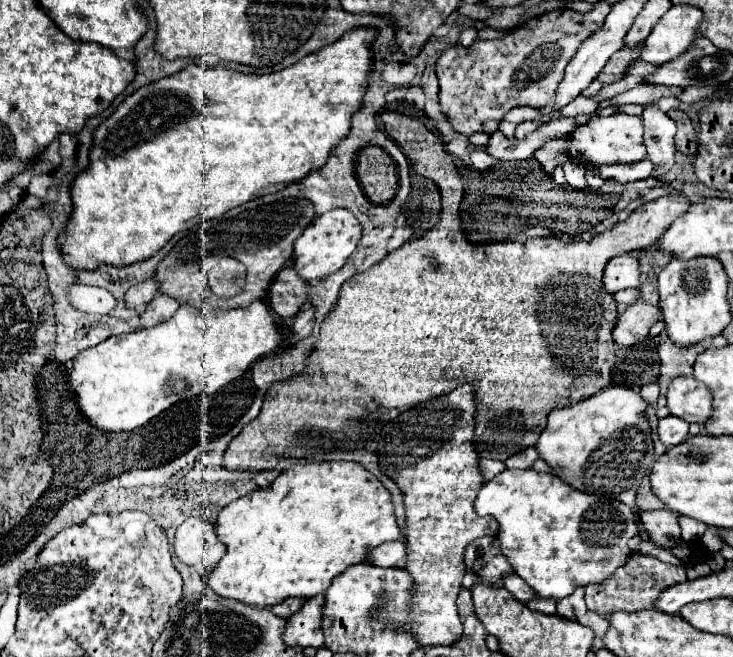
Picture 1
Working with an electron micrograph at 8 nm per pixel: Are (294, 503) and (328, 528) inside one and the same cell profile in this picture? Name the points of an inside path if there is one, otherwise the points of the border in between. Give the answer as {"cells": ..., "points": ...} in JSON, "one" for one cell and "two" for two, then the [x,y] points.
{"cells":"one","points":[[311,512]]}

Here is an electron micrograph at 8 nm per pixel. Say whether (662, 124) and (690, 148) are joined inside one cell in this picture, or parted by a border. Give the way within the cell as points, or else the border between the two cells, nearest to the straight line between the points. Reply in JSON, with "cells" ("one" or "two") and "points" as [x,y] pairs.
{"cells":"two","points":[[669,113],[670,118],[674,120],[677,126],[677,132],[675,135],[675,145],[677,146],[677,149]]}

